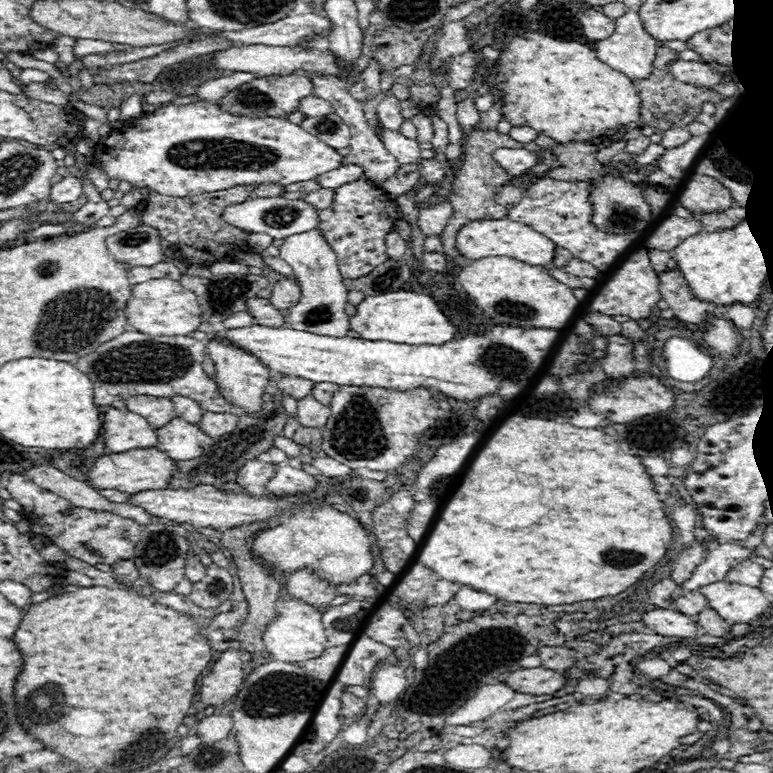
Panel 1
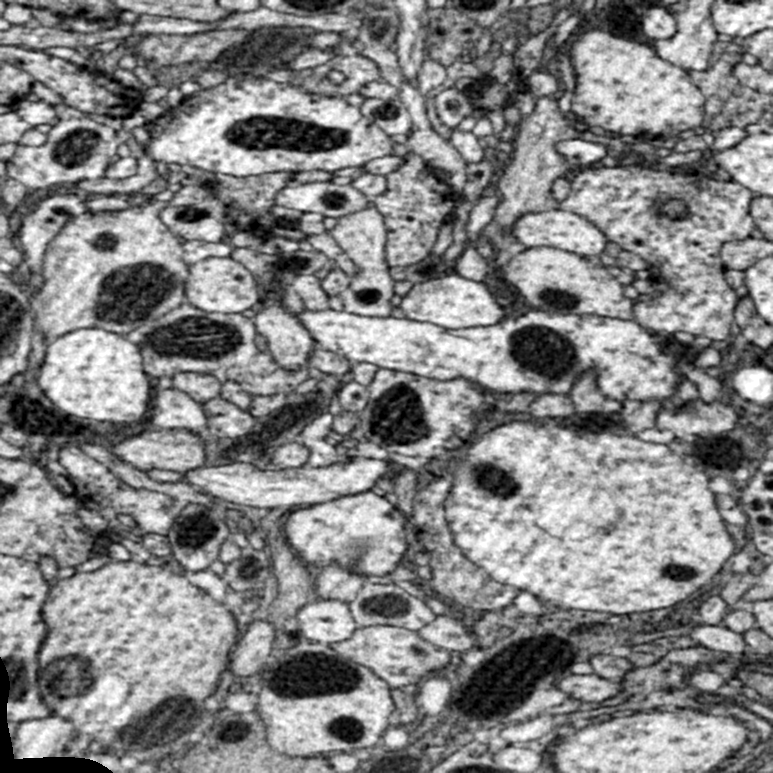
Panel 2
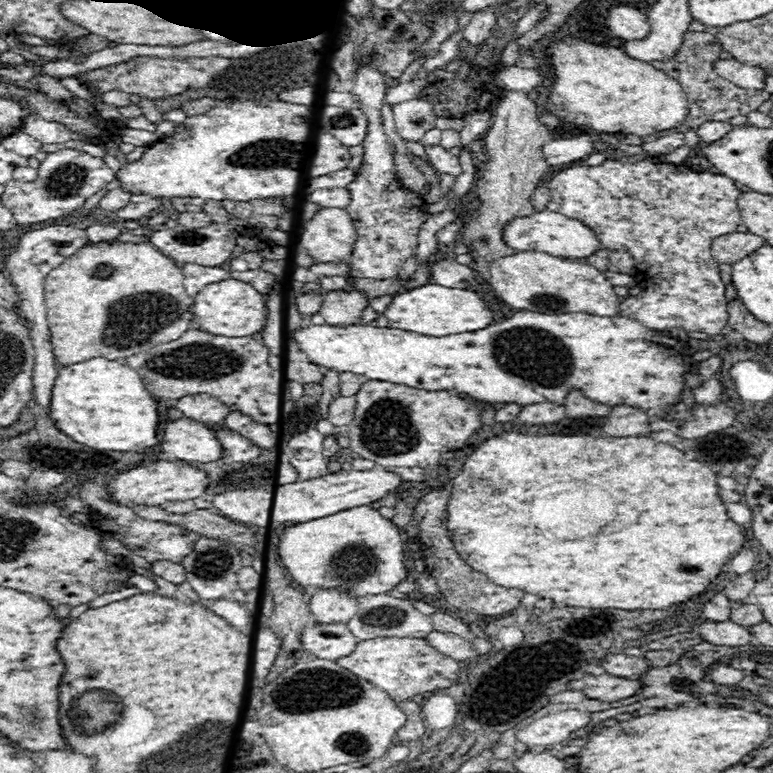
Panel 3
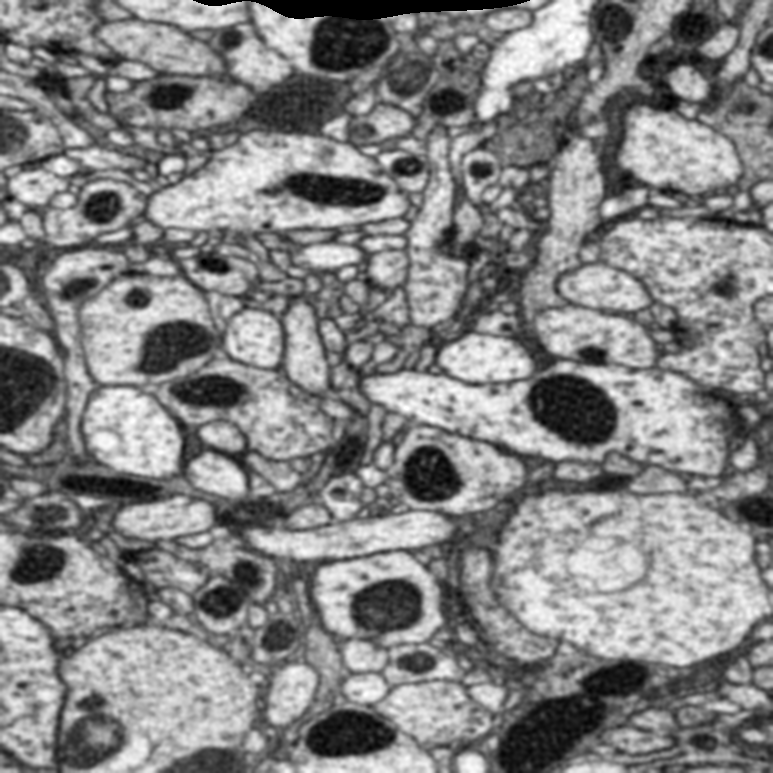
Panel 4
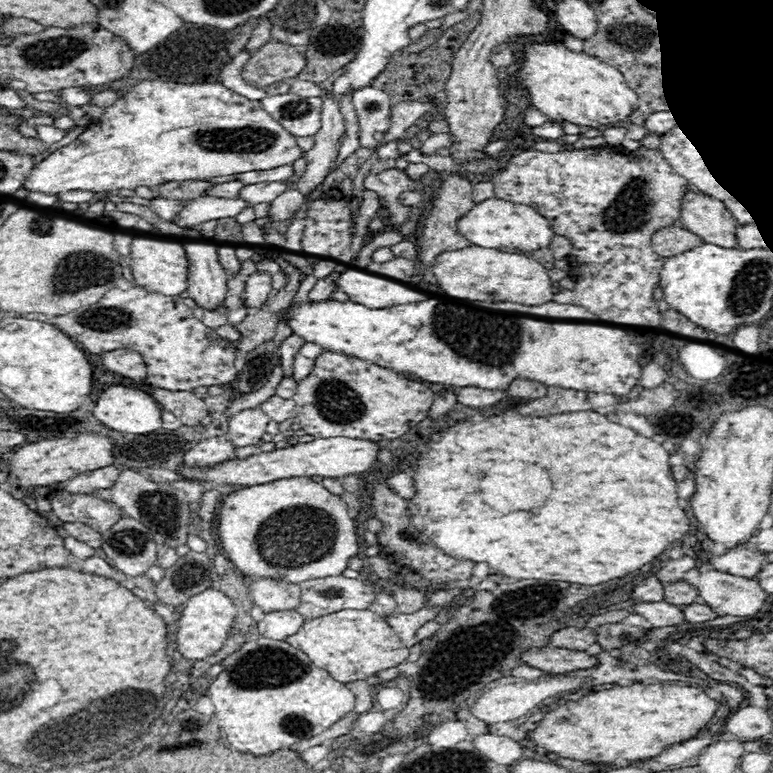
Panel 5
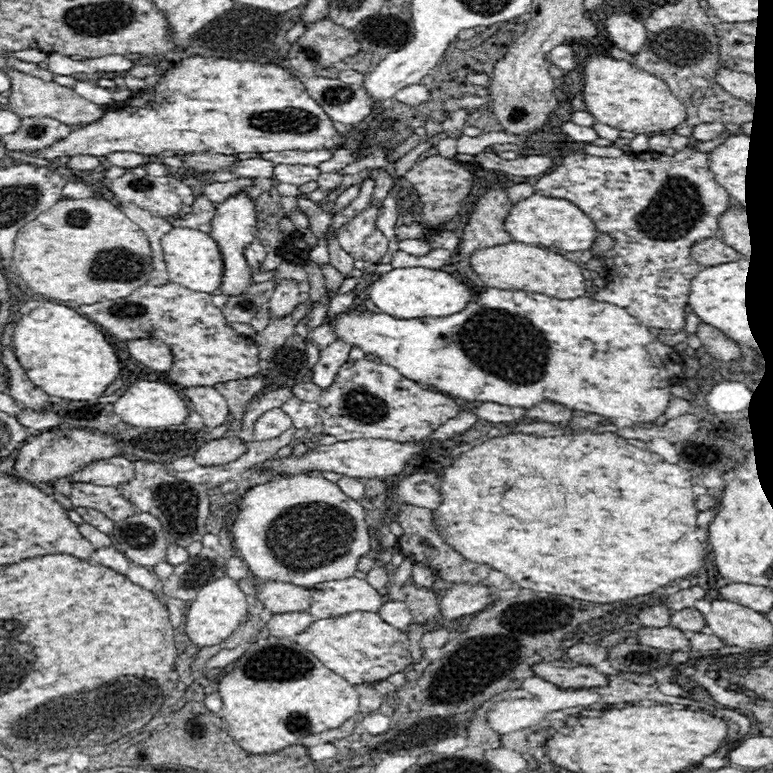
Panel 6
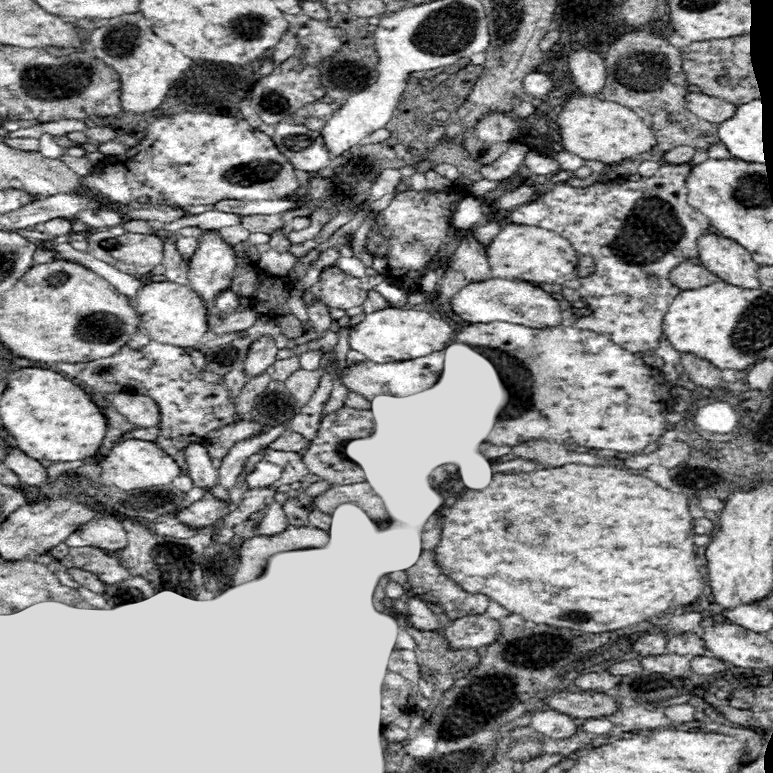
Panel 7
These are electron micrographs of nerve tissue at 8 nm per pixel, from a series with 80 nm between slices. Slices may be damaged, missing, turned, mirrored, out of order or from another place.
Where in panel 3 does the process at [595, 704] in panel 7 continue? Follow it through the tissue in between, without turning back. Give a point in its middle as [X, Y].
[606, 687]

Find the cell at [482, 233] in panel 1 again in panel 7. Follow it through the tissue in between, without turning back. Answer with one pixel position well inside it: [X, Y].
[530, 254]

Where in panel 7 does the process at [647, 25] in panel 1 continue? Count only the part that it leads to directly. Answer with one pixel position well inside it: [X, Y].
[706, 6]

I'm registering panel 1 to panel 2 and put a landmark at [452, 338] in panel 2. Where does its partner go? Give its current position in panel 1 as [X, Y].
[408, 355]

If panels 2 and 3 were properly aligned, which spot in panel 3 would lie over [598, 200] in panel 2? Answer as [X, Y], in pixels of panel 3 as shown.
[580, 199]

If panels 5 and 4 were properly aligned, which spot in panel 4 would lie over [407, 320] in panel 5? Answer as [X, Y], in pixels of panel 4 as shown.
[503, 401]

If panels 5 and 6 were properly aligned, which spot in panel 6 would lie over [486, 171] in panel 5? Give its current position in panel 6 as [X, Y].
[528, 168]

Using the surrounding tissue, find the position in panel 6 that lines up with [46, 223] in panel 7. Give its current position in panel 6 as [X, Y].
[75, 161]

